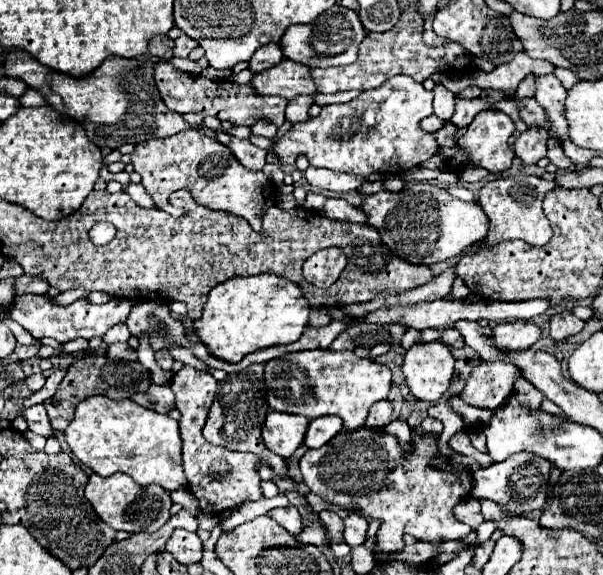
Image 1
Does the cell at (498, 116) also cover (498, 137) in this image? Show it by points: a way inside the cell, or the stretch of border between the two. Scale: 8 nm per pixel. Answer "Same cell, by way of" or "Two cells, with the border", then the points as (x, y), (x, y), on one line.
Same cell, by way of (496, 133)

